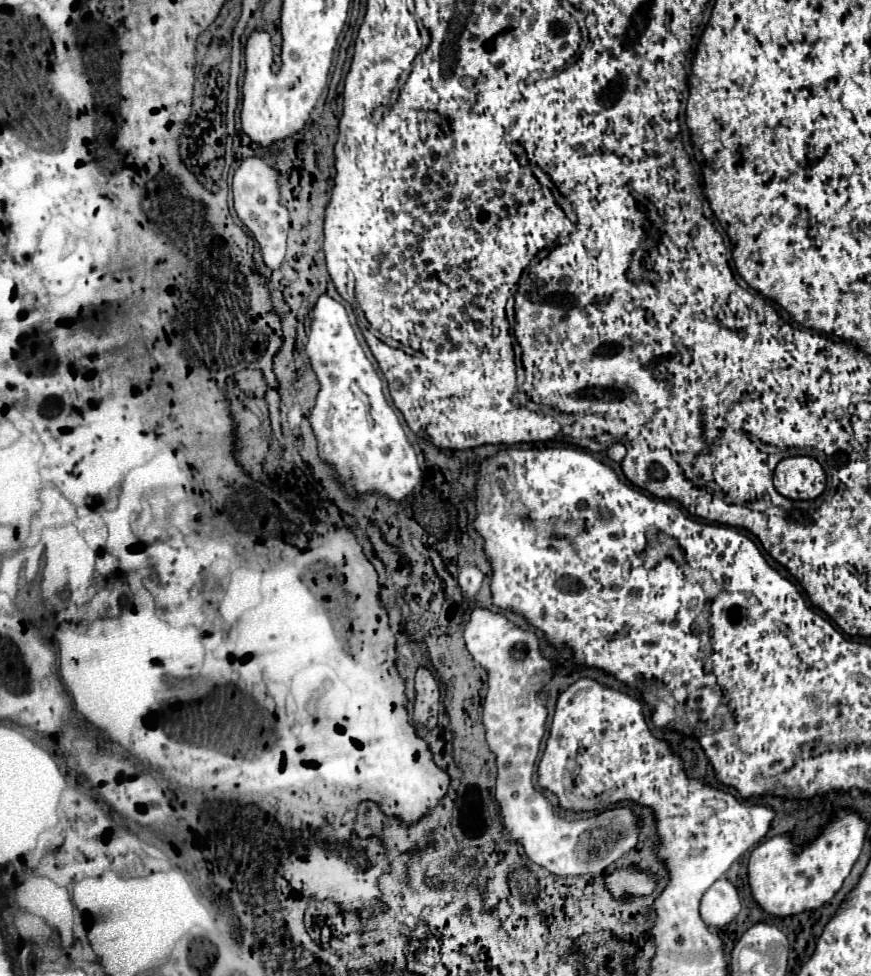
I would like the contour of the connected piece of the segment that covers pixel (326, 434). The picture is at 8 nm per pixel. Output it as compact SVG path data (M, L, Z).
M321 295L313 307L307 357L321 383L309 419L319 439L319 457L333 463L359 493L377 491L403 503L421 481L415 449L383 395L381 377L364 353L345 307L329 295Z

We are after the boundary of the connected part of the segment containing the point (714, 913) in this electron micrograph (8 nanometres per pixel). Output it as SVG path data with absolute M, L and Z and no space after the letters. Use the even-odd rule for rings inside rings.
M727 879L715 881L701 899L701 919L707 925L723 927L737 917L739 909L741 909L741 903L739 903L737 891Z

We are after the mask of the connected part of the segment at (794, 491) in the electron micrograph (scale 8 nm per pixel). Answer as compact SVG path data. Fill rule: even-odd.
M789 457L775 467L775 489L787 499L815 499L825 489L825 473L813 457Z

